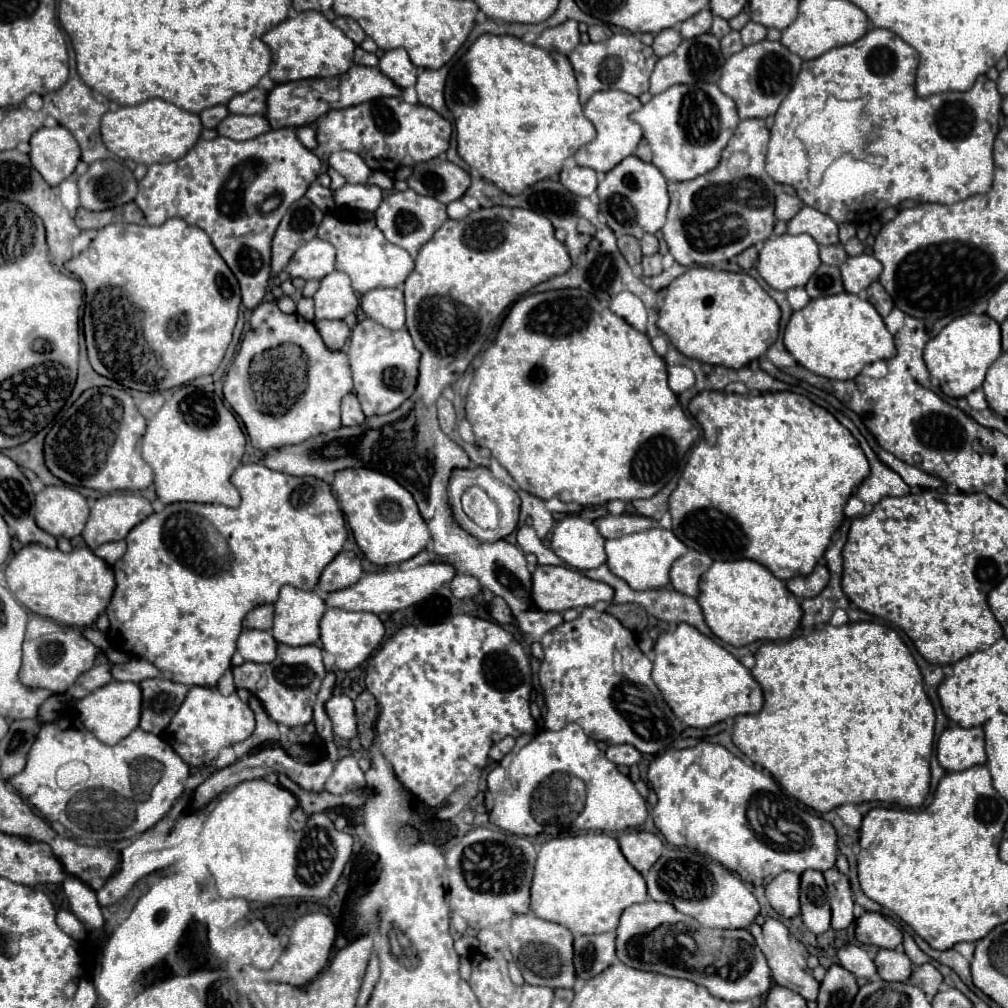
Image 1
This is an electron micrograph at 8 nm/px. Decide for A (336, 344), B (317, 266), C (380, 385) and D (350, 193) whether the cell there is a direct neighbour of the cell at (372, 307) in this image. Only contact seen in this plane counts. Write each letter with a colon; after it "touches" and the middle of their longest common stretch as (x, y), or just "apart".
A: apart
B: apart
C: touches (385, 326)
D: apart

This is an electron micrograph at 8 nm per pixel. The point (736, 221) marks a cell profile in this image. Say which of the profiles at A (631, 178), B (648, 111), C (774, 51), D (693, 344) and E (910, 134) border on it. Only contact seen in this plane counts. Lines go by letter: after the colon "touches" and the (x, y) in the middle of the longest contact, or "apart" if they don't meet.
A: touches (667, 207)
B: touches (714, 166)
C: touches (753, 118)
D: touches (701, 265)
E: touches (766, 156)

